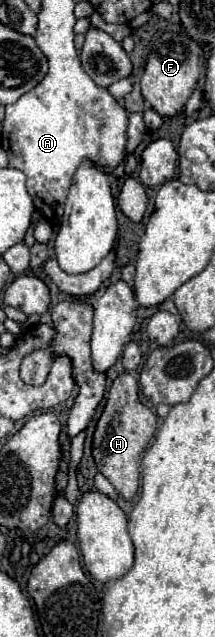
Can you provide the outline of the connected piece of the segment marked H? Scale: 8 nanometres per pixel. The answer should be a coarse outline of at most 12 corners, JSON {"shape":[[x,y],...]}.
{"shape":[[121,373],[93,433],[93,459],[131,501],[157,419]]}

